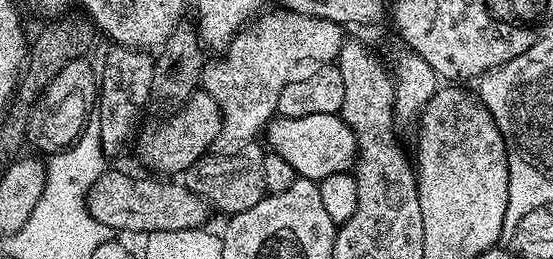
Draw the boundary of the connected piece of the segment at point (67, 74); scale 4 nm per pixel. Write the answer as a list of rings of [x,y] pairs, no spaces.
[[[87,59],[71,60],[62,66],[58,78],[46,86],[40,95],[36,108],[32,112],[32,120],[28,124],[27,139],[36,148],[41,148],[44,154],[59,152],[72,144],[84,133],[84,123],[88,115],[97,107],[98,76],[88,65]]]

